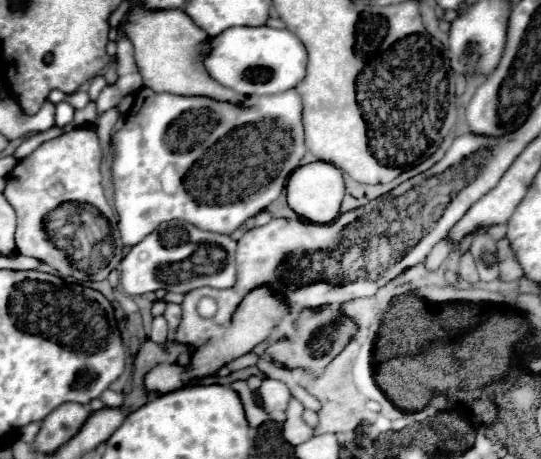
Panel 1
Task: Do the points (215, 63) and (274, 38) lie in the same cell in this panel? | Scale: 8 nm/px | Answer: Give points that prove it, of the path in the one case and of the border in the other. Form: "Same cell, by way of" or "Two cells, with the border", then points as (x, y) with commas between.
Same cell, by way of (244, 60), (266, 45)

